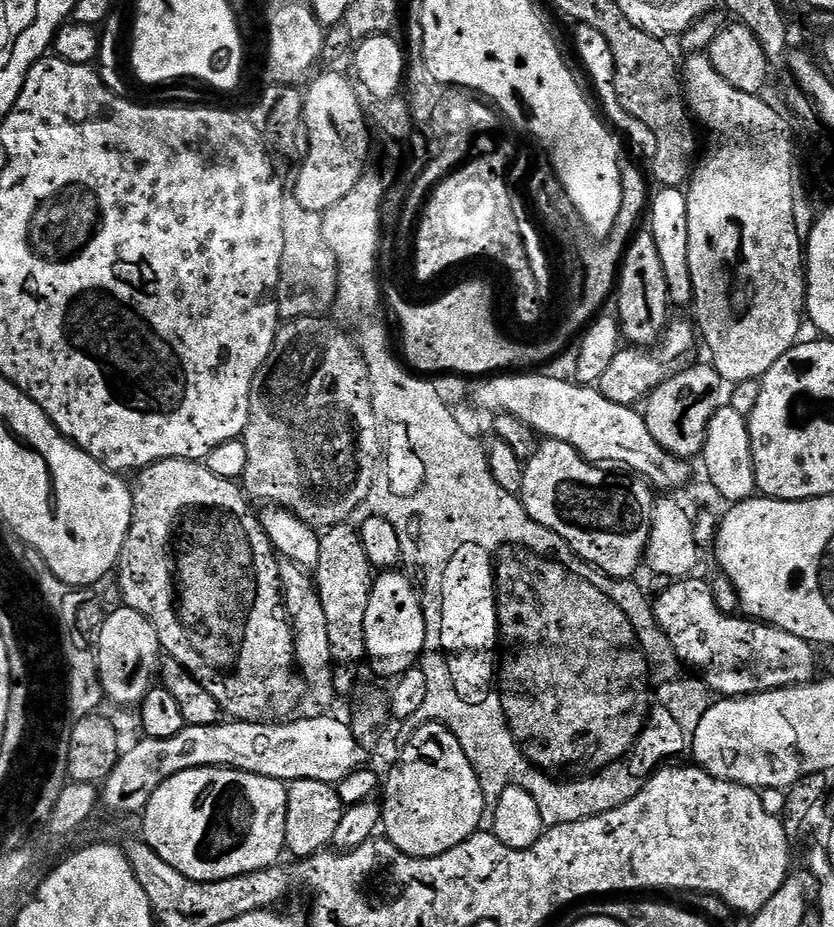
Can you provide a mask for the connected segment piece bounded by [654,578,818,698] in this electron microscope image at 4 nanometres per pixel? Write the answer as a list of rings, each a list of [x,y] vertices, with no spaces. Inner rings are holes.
[[[680,578],[669,583],[672,585],[654,600],[654,611],[661,630],[666,634],[666,638],[670,638],[678,658],[689,669],[699,673],[713,693],[720,692],[716,694],[724,698],[753,696],[756,692],[790,688],[793,684],[806,684],[817,679],[818,652],[813,645],[786,630],[773,628],[770,624],[751,618],[741,618],[739,615],[727,616],[720,609],[715,594],[702,581],[696,579]]]

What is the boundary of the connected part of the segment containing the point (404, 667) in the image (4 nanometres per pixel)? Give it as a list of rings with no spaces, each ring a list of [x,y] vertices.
[[[400,570],[381,571],[375,577],[365,620],[367,659],[372,660],[373,670],[393,678],[403,676],[421,659],[426,630],[424,608],[417,585],[412,585]]]

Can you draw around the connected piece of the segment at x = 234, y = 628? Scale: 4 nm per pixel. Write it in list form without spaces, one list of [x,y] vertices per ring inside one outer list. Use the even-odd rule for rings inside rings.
[[[159,460],[148,468],[139,469],[140,476],[134,483],[132,494],[132,528],[128,531],[128,541],[120,555],[120,592],[124,595],[123,603],[138,610],[155,626],[160,636],[161,649],[171,659],[182,662],[196,678],[214,694],[218,706],[232,720],[250,720],[253,722],[284,722],[297,715],[296,707],[306,700],[306,685],[299,671],[294,670],[297,663],[296,642],[292,633],[292,622],[284,605],[284,593],[280,587],[280,565],[278,553],[268,541],[268,535],[260,525],[260,517],[254,511],[249,497],[237,481],[218,478],[209,470],[207,463],[195,460]]]

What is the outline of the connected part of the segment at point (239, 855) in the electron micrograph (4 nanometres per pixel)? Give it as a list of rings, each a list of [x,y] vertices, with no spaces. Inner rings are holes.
[[[195,768],[194,770],[182,770],[170,778],[166,778],[166,782],[162,782],[162,786],[158,786],[158,790],[154,790],[150,802],[144,807],[142,813],[142,819],[144,819],[142,838],[158,854],[158,858],[162,858],[162,862],[170,862],[170,866],[174,866],[174,870],[186,874],[186,878],[191,880],[214,882],[215,880],[229,880],[235,876],[250,874],[251,872],[261,872],[264,868],[273,867],[279,861],[276,859],[280,855],[285,855],[284,839],[286,838],[287,798],[288,789],[283,780],[266,778],[265,776],[250,774],[249,772],[240,772],[236,768]]]

